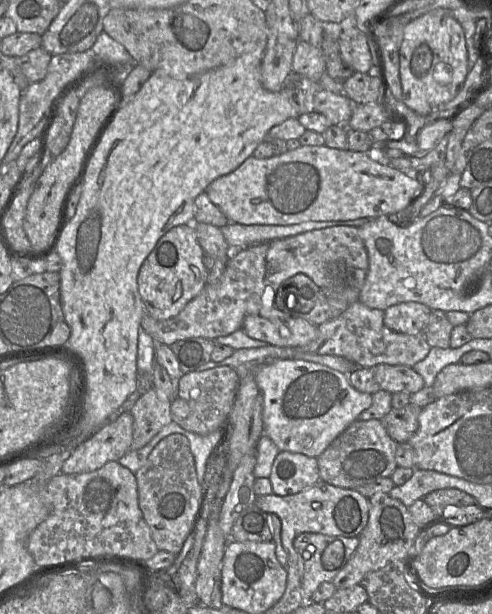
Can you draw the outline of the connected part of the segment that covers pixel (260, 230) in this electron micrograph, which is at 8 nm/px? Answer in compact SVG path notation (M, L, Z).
M307 221L294 225L242 225L229 222L220 228L231 250L240 250L249 246L293 237L316 229L342 225L343 221Z

